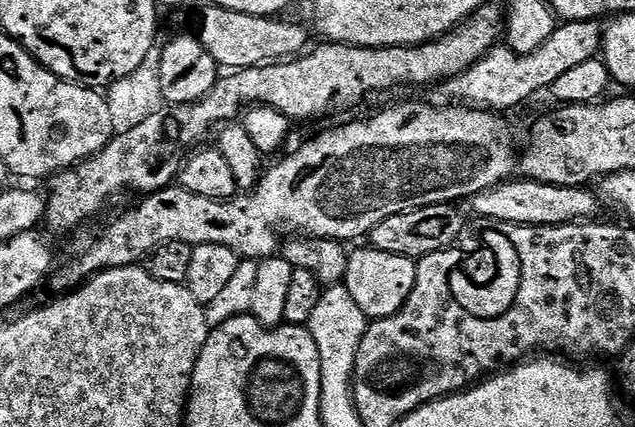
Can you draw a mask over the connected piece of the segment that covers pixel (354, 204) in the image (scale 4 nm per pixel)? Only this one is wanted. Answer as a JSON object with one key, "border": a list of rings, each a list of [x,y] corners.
{"border":[[[408,101],[405,105],[392,105],[389,109],[384,109],[381,113],[376,113],[373,117],[368,117],[365,121],[352,121],[345,129],[328,129],[325,133],[317,135],[313,141],[308,141],[301,147],[297,153],[292,153],[289,157],[278,162],[272,170],[265,172],[261,176],[256,188],[251,195],[237,195],[230,201],[215,201],[214,199],[206,199],[202,195],[194,195],[190,191],[179,187],[169,187],[167,189],[159,189],[156,193],[149,193],[143,198],[141,205],[136,205],[133,209],[125,211],[121,217],[116,217],[104,230],[100,233],[100,238],[89,247],[85,253],[77,255],[73,261],[68,261],[59,266],[53,272],[50,278],[50,286],[52,285],[53,294],[63,295],[72,292],[73,289],[80,288],[89,277],[95,277],[98,273],[104,273],[108,269],[121,269],[127,265],[140,265],[147,259],[155,249],[162,247],[166,243],[186,243],[193,247],[202,244],[221,244],[222,247],[232,248],[241,259],[247,259],[254,262],[261,262],[267,258],[277,256],[278,250],[282,245],[282,236],[287,229],[297,229],[297,234],[305,237],[326,237],[329,241],[338,241],[341,243],[349,243],[355,237],[371,234],[372,228],[378,223],[382,223],[382,219],[390,219],[390,215],[398,215],[405,213],[411,209],[418,207],[430,207],[431,205],[447,205],[449,203],[459,202],[459,197],[471,199],[477,193],[493,189],[495,185],[505,181],[513,180],[517,176],[516,173],[516,137],[508,130],[508,125],[503,121],[503,116],[497,115],[495,112],[478,109],[475,107],[456,107],[460,109],[431,109],[428,105],[415,105],[414,102]]]}

